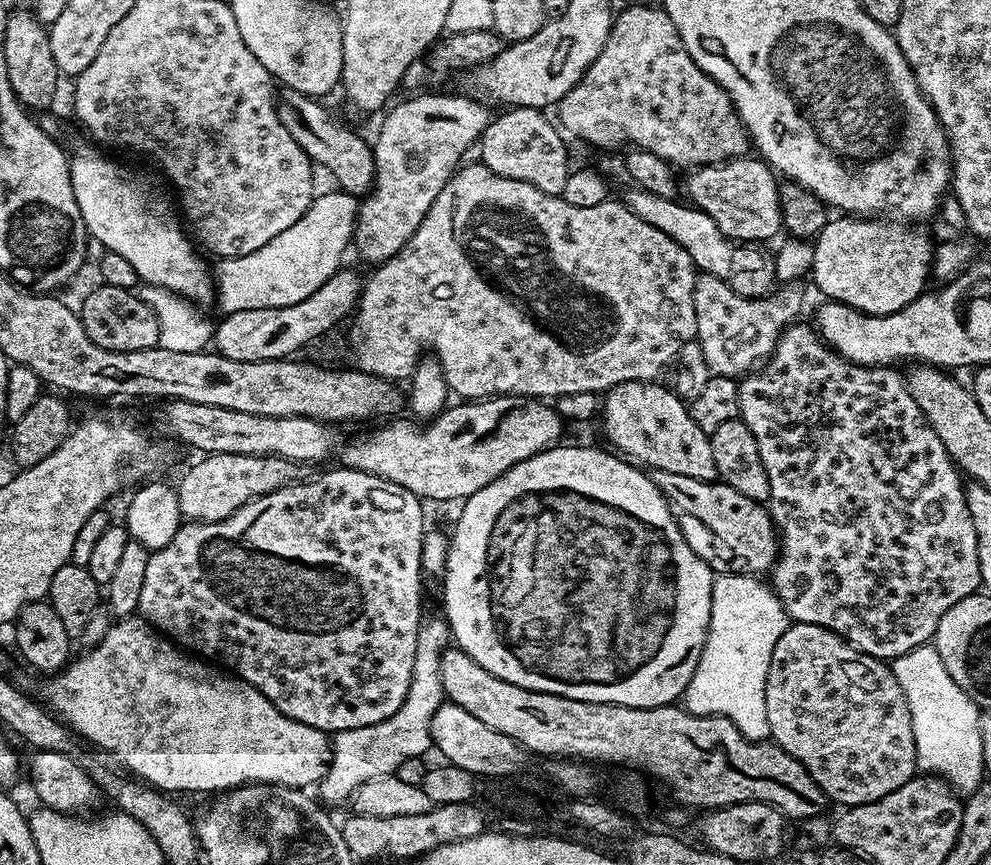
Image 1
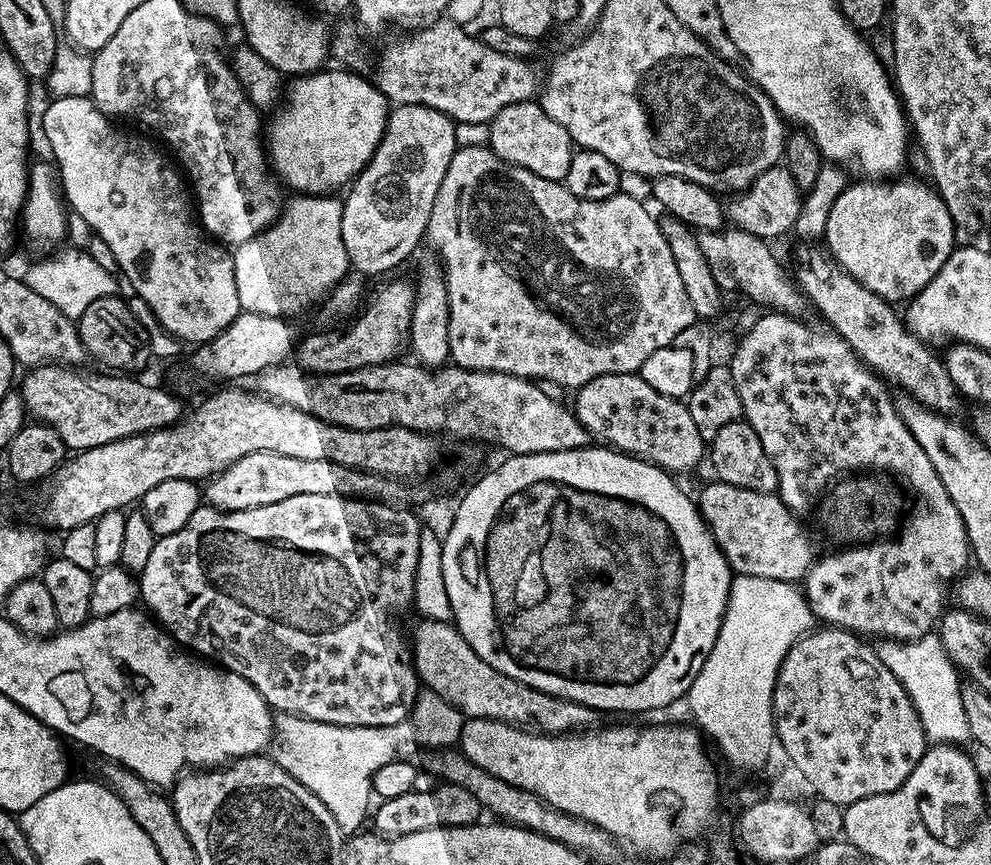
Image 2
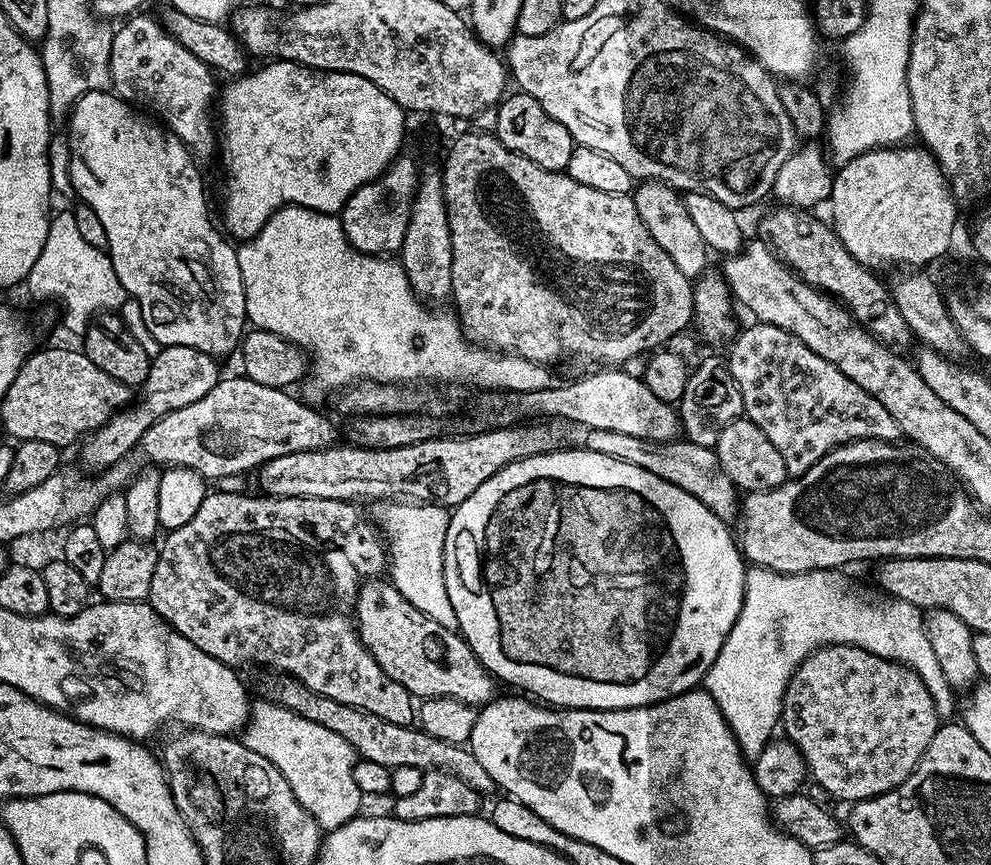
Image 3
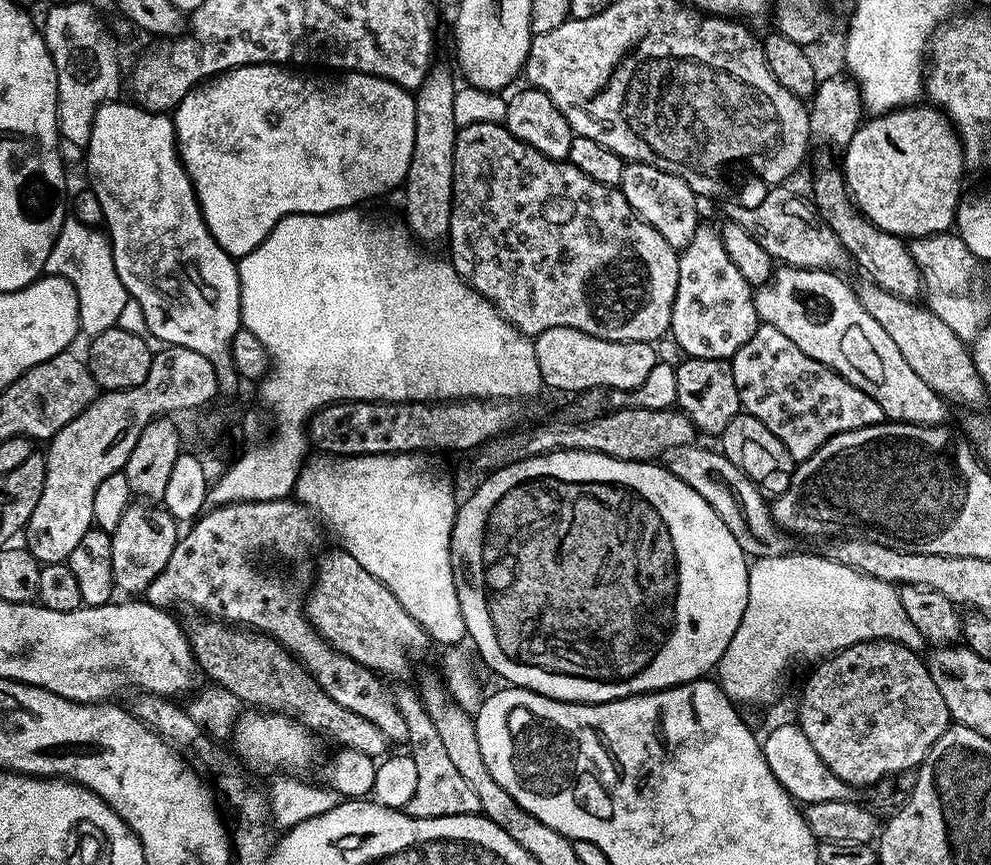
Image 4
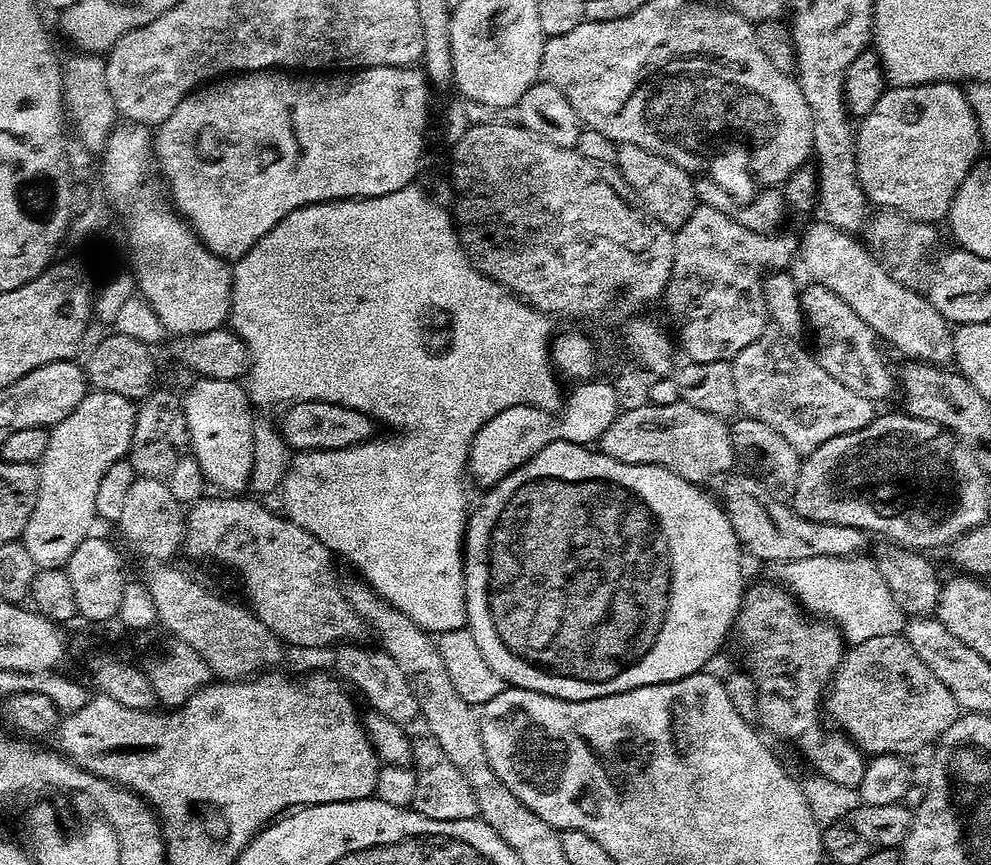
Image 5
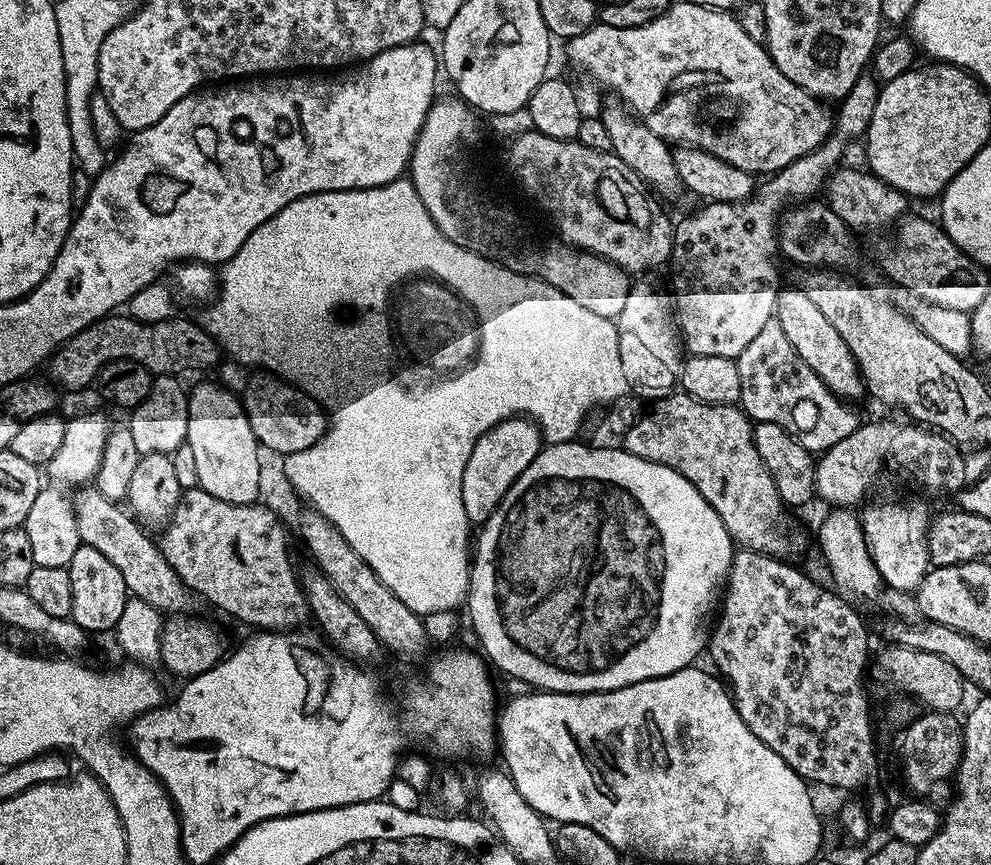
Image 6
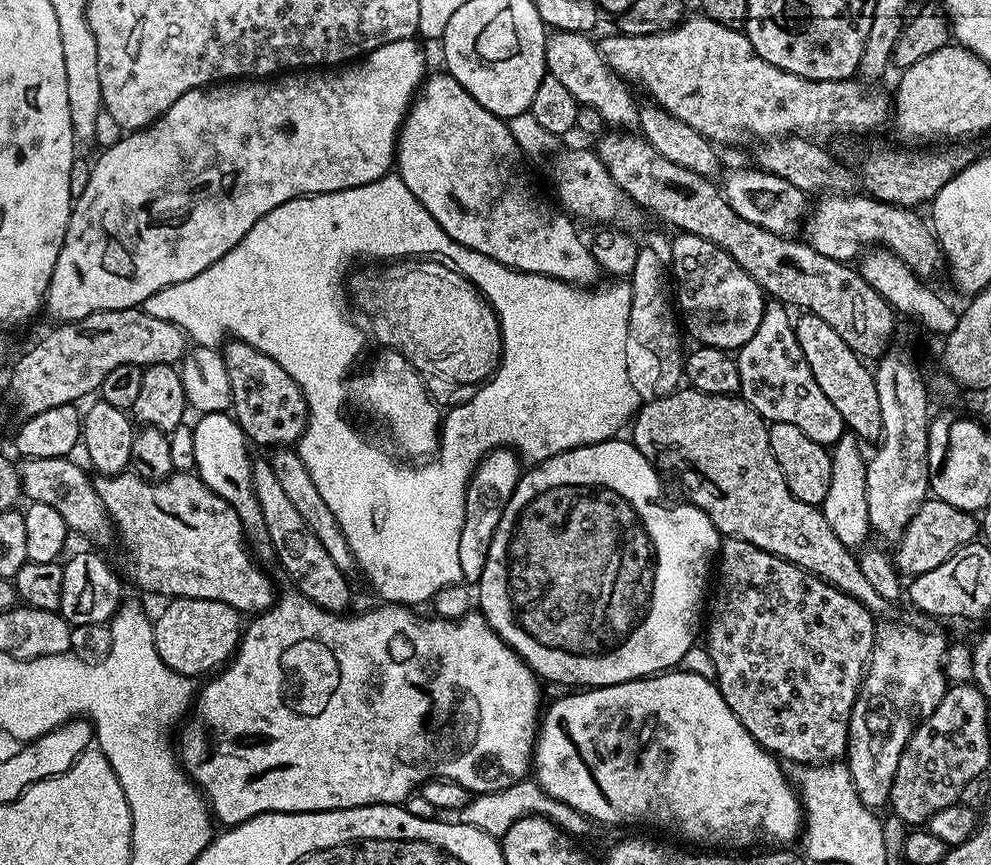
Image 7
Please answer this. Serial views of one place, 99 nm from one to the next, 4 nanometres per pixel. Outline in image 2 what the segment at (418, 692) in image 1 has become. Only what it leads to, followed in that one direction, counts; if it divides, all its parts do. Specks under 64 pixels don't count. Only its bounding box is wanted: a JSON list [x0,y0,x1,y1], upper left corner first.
[272,690,465,836]

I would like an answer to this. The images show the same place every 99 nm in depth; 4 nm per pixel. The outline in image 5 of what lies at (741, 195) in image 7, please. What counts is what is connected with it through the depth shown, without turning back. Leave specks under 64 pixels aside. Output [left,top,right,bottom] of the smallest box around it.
[798,218,954,366]

